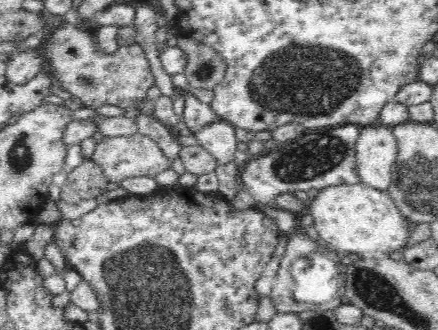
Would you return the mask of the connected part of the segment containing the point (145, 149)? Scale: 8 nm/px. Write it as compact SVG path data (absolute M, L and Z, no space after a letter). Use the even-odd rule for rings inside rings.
M142 135L112 138L104 136L97 143L95 153L90 160L102 166L104 175L108 178L111 186L119 185L123 179L129 177L148 176L154 178L158 173L172 167L172 161L164 156L162 149L154 144L150 137Z

